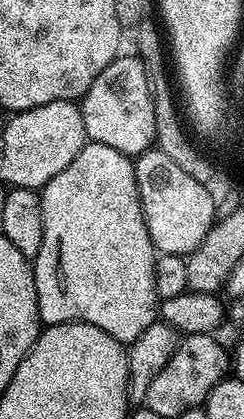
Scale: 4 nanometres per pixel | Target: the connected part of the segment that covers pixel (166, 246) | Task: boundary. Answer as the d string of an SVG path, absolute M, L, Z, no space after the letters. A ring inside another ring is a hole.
M152 146L141 155L134 157L135 181L139 191L139 201L143 207L143 221L149 230L149 238L155 244L156 253L164 256L186 257L197 246L201 246L201 238L209 234L211 225L215 223L217 217L213 198L209 198L209 190L206 184L197 182L197 178L189 178L169 154L165 154L158 146Z

